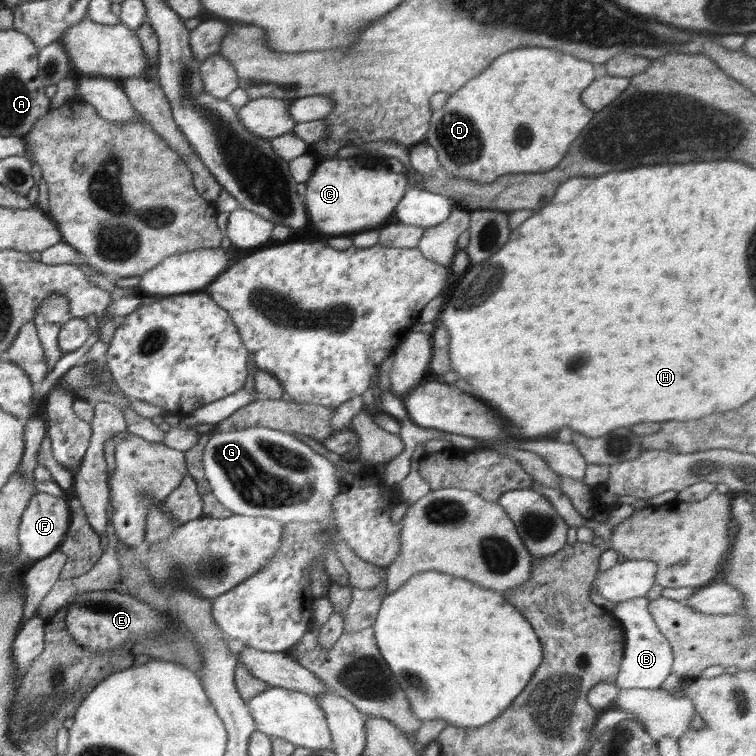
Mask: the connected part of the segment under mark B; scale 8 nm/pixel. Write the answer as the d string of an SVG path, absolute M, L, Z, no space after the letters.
M646 597L618 602L610 611L624 627L623 661L615 683L620 688L658 689L671 673L673 652L668 639L660 633L648 610L649 600Z

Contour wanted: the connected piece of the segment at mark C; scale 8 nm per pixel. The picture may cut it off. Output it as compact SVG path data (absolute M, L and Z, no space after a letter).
M367 154L352 159L332 158L321 161L317 163L311 178L305 184L306 194L302 197L314 226L326 234L338 234L340 238L342 236L350 238L354 236L354 232L365 232L370 231L370 228L380 227L380 224L384 224L384 220L394 216L395 207L408 189L405 172L401 171L400 167L387 158Z

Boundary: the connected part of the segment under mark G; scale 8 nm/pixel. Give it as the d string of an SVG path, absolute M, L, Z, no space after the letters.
M250 426L245 429L212 432L203 451L203 469L214 496L233 514L268 517L282 524L292 521L306 523L316 521L324 525L325 530L334 529L330 505L340 490L336 466L290 433L267 426Z

